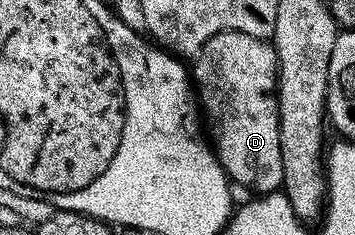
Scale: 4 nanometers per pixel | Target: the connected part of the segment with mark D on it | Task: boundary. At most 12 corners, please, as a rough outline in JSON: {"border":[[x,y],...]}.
{"border":[[217,33],[192,85],[235,186],[282,189],[278,56]]}

